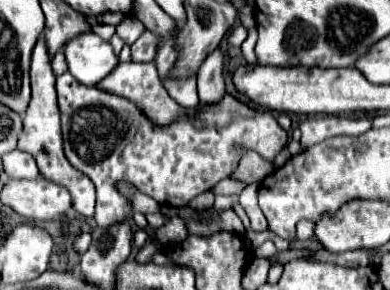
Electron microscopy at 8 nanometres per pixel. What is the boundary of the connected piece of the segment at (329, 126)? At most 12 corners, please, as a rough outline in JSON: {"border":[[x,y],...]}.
{"border":[[336,115],[300,123],[302,149],[336,135],[356,137],[370,129],[368,119]]}

